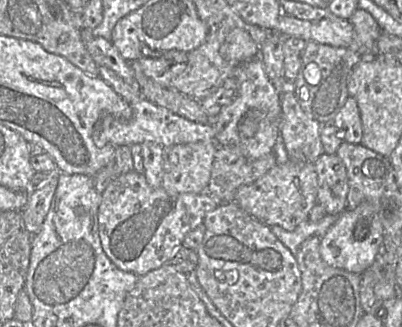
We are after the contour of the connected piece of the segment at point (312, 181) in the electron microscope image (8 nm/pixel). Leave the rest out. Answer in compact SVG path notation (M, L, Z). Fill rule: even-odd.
M289 160L285 164L276 164L252 184L241 186L234 201L261 223L293 231L308 219L309 212L317 203L317 190L318 179L314 164Z

